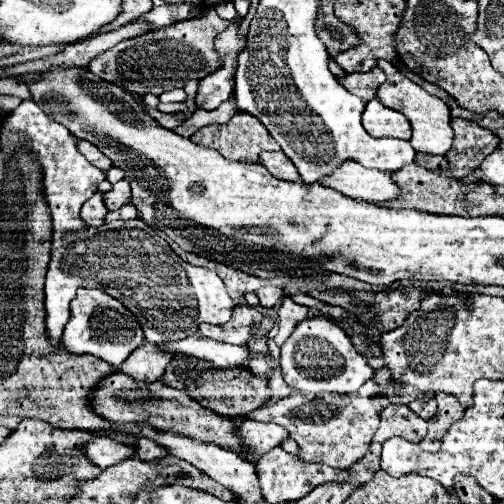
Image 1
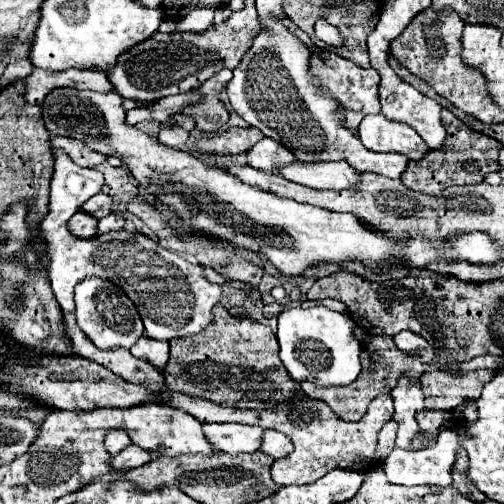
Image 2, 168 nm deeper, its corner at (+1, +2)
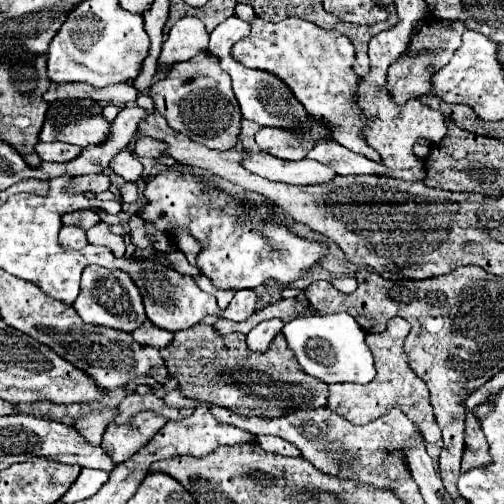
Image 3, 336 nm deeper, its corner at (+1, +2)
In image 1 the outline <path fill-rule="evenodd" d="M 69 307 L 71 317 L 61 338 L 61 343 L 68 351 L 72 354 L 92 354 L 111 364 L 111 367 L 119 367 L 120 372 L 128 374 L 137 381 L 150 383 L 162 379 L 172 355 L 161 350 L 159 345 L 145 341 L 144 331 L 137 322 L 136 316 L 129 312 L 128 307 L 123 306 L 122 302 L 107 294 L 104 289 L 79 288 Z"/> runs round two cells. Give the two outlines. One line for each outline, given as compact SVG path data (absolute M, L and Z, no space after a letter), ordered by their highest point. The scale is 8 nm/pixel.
M79 288L69 307L71 317L63 332L61 343L72 354L92 354L111 364L111 367L119 367L145 342L144 331L136 316L104 289Z
M145 341L134 350L119 371L141 382L157 382L162 379L172 355L161 350L159 345Z

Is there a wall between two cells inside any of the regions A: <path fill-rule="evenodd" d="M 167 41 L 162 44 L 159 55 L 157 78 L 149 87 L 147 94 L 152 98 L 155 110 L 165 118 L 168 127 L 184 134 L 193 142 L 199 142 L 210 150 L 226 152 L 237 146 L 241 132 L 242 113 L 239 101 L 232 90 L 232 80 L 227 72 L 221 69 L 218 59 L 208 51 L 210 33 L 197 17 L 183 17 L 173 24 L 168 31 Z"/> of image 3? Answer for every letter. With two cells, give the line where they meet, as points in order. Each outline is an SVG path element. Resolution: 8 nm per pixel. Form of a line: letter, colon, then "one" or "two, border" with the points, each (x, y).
A: two, border (207, 51), (200, 51), (187, 60), (176, 62), (159, 77)

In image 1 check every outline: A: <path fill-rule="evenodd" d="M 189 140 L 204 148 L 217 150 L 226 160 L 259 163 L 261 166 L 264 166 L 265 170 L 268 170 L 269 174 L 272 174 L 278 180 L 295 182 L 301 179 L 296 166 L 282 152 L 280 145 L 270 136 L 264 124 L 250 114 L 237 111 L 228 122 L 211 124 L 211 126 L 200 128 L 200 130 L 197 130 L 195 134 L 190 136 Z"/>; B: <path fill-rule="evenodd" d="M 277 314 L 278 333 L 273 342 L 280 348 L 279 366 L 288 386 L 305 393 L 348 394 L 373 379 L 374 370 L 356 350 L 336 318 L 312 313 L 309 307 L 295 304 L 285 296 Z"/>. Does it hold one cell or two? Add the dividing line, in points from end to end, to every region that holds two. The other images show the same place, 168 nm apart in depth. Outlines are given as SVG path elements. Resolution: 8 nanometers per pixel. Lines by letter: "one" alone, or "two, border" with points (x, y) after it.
A: two, border (280, 149), (263, 151), (258, 157), (258, 162)
B: two, border (313, 313), (302, 318), (279, 347)

